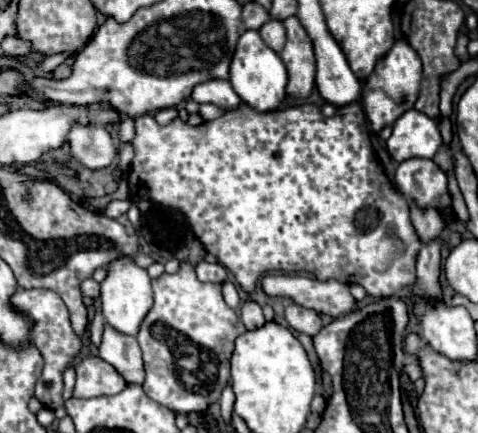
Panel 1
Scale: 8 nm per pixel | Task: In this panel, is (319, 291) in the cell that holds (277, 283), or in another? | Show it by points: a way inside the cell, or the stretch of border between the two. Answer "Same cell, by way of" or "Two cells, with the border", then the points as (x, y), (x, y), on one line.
Same cell, by way of (298, 285)

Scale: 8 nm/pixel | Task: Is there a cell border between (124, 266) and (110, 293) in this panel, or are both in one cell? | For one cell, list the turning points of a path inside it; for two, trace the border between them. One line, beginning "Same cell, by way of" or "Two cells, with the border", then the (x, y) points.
Same cell, by way of (116, 279)

